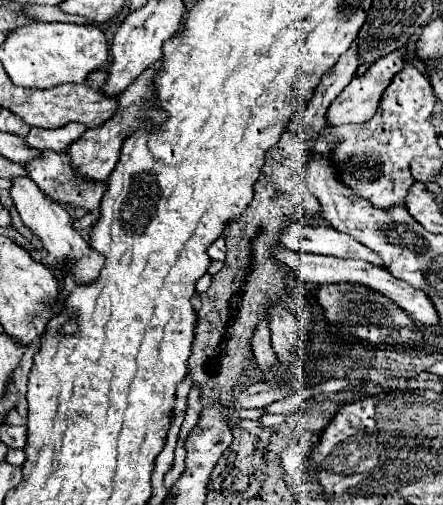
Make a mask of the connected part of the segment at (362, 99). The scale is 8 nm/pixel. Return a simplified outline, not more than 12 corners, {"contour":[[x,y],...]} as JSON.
{"contour":[[406,49],[354,77],[326,113],[332,125],[366,123],[404,69]]}

